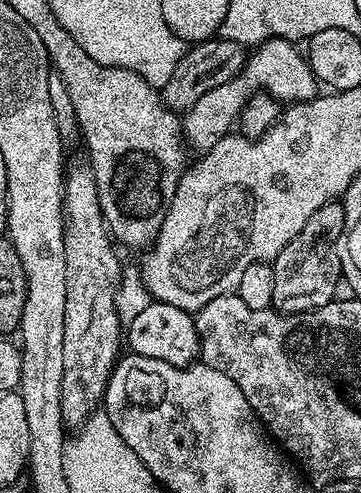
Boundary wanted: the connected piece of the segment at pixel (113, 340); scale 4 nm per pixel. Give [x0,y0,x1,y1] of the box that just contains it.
[62,164,122,431]

